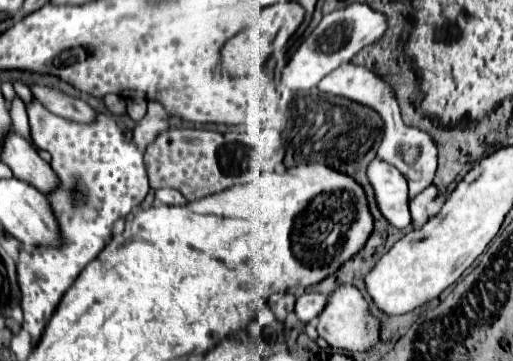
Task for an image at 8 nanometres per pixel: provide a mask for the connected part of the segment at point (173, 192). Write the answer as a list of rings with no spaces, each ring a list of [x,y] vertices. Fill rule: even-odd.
[[[163,187],[163,189],[157,189],[155,191],[155,199],[163,205],[185,205],[187,199],[177,191],[177,189],[171,189],[171,187]]]

